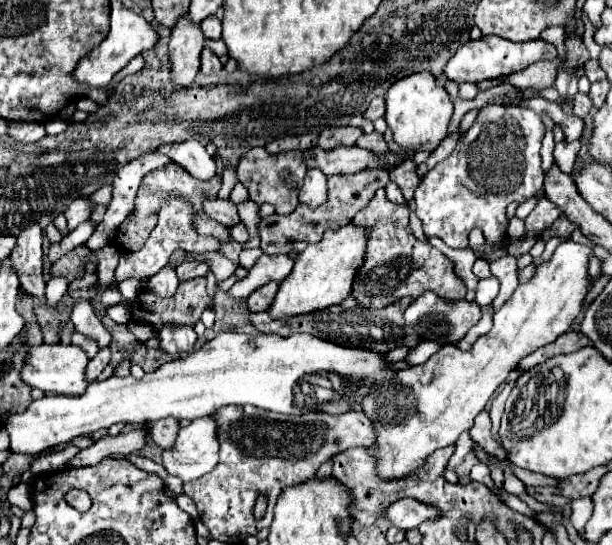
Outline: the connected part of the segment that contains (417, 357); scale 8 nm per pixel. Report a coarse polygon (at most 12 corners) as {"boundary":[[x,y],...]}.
{"boundary":[[424,341],[412,349],[404,361],[408,365],[424,363],[442,343]]}

